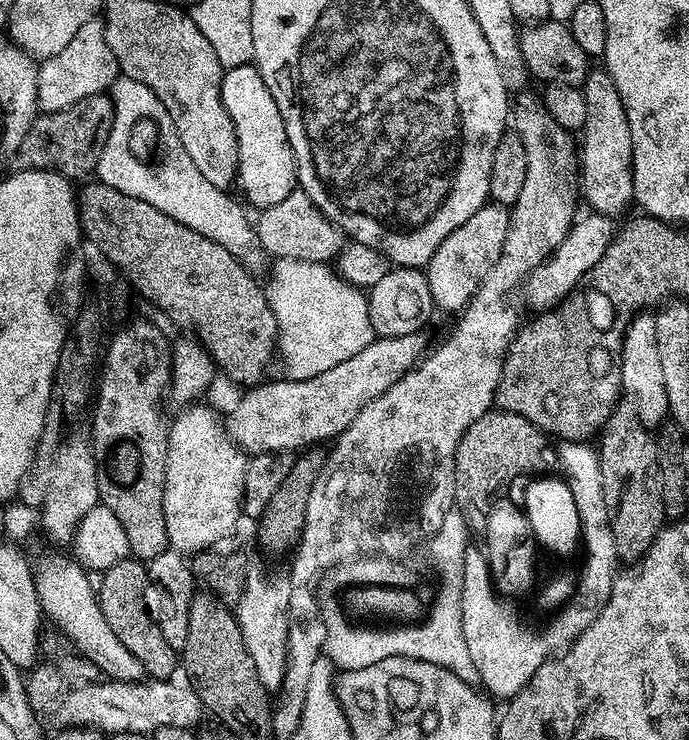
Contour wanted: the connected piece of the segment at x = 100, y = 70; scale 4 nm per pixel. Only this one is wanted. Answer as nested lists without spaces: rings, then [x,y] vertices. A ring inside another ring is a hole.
[[[92,19],[79,27],[78,32],[58,54],[45,59],[38,68],[38,108],[41,113],[66,110],[91,96],[107,93],[121,75],[118,58],[106,42],[104,21]]]

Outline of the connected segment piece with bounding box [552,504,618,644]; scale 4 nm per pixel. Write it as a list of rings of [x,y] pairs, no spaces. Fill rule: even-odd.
[[[576,506],[580,519],[581,541],[583,549],[586,548],[586,558],[580,572],[580,578],[576,580],[576,590],[570,601],[555,615],[553,636],[562,641],[562,644],[571,643],[574,635],[585,632],[598,614],[605,608],[613,590],[618,557],[614,546],[613,528],[604,528],[604,524],[610,521],[609,510],[606,508],[580,508]]]

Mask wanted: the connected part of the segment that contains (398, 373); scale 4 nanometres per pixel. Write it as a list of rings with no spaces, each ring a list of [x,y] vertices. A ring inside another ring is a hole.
[[[420,332],[405,336],[381,336],[354,354],[354,358],[346,358],[346,362],[338,362],[338,366],[314,378],[279,378],[273,384],[260,382],[249,387],[245,391],[248,393],[226,416],[228,435],[248,454],[292,452],[323,445],[323,440],[334,441],[372,399],[390,390],[420,364],[425,355],[422,337]]]

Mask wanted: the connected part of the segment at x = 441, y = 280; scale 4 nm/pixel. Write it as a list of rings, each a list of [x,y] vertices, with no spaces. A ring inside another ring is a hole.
[[[491,203],[481,207],[460,227],[456,227],[438,246],[426,265],[425,276],[430,286],[433,305],[437,309],[461,311],[467,307],[481,281],[501,256],[505,235],[508,233],[509,209],[503,204]]]

